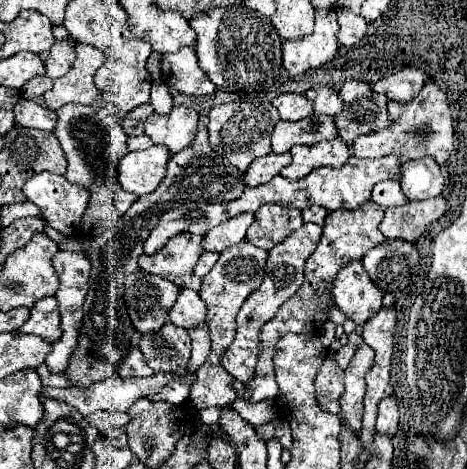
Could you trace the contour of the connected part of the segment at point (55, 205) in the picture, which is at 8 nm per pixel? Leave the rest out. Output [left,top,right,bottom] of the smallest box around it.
[23,173,91,237]

